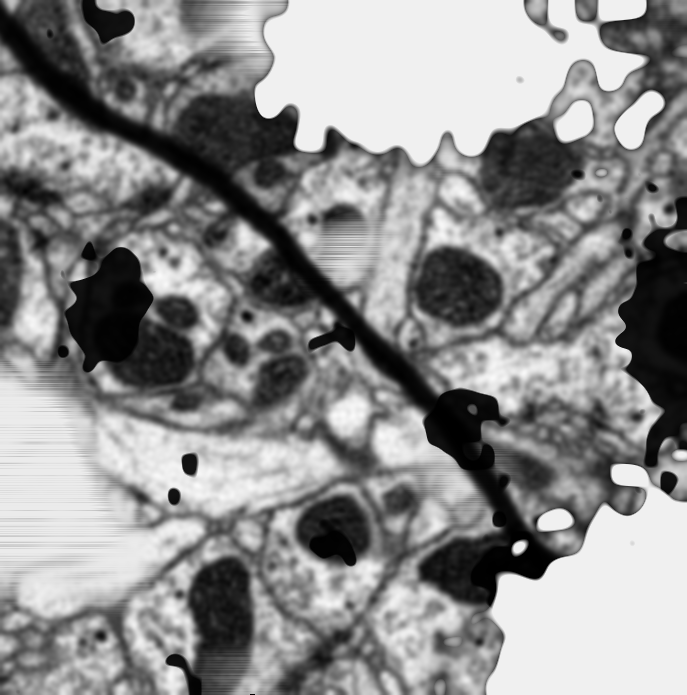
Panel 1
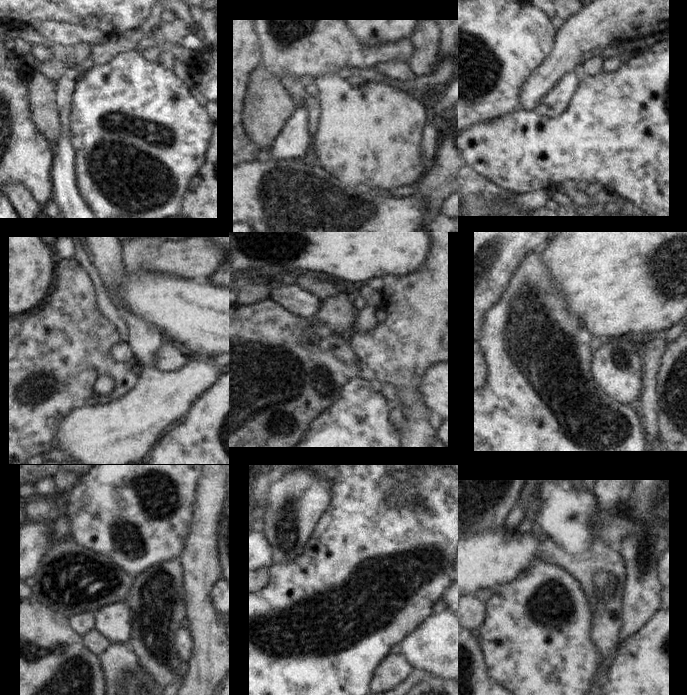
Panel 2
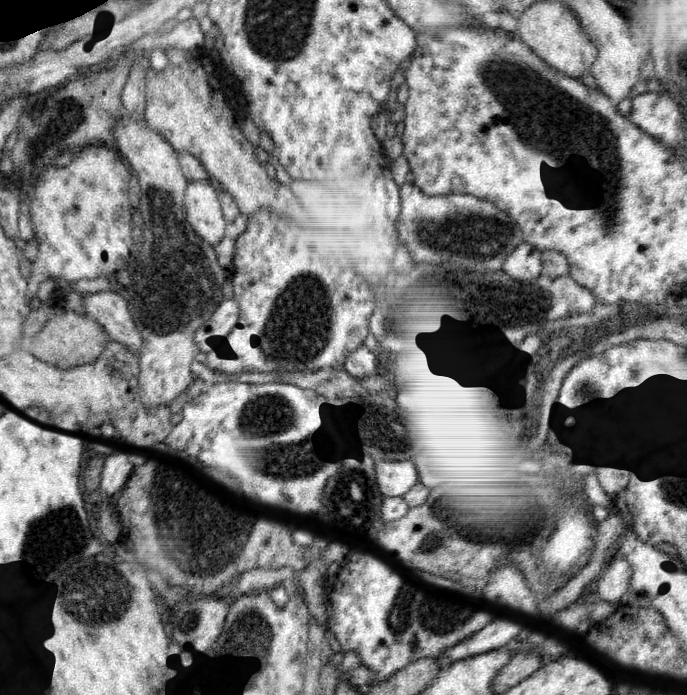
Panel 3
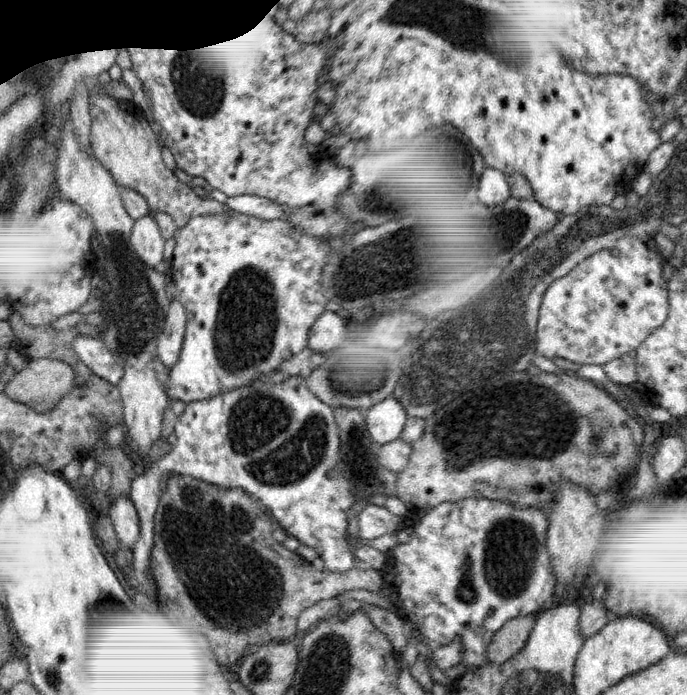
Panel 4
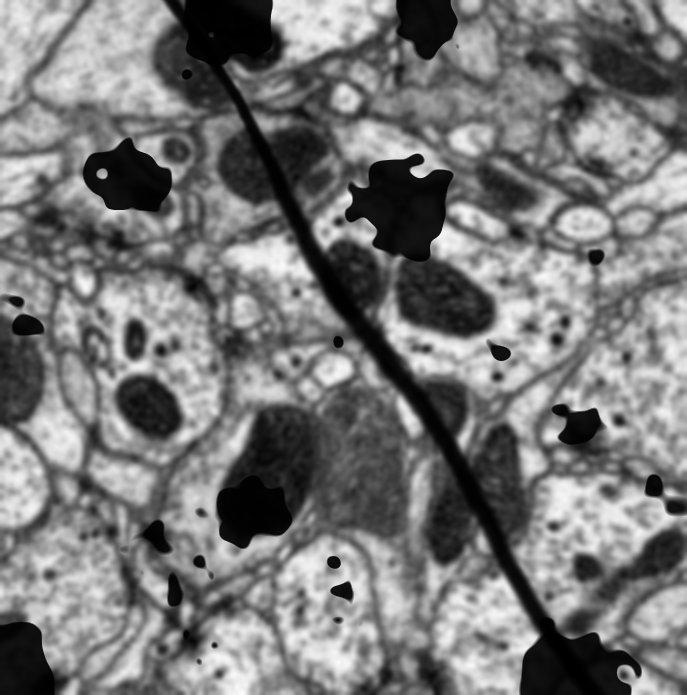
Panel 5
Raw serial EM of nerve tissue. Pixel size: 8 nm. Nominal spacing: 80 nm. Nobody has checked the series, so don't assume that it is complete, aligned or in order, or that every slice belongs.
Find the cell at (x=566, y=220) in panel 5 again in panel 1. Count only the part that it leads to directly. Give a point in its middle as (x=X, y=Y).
(x=586, y=208)

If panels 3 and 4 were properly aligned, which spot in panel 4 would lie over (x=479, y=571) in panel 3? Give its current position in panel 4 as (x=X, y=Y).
(x=524, y=480)

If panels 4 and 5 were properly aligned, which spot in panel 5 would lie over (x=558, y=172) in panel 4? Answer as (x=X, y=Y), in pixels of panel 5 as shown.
(x=472, y=612)

